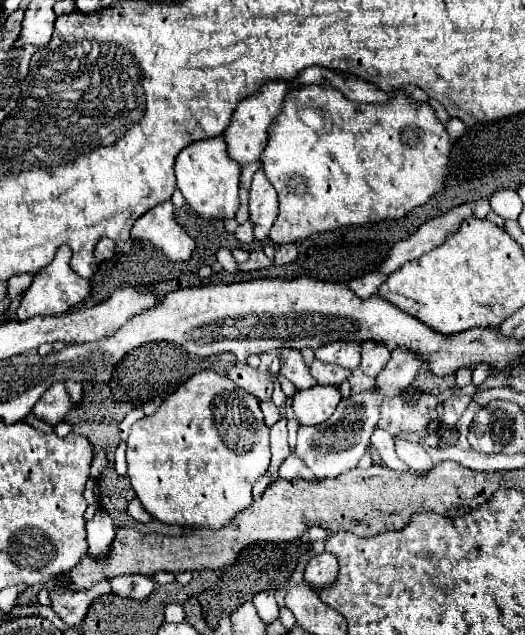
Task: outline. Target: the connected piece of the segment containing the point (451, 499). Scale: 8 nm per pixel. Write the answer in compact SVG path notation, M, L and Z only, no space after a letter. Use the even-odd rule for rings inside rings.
M443 461L433 467L427 475L415 475L391 471L383 465L373 465L369 469L351 469L335 479L323 481L303 481L303 479L277 479L271 483L259 499L253 499L251 507L241 511L237 519L217 531L189 529L181 535L147 535L135 529L121 527L115 533L111 543L111 555L105 559L95 559L87 553L79 561L79 567L67 575L59 575L49 585L29 587L17 597L17 605L37 605L37 595L41 589L55 587L55 583L67 583L75 591L85 591L99 581L109 581L119 575L141 573L153 575L157 571L201 571L204 569L223 569L233 565L243 547L261 541L293 541L313 525L321 525L327 531L349 531L357 537L373 537L383 531L403 529L413 513L439 513L445 517L463 517L475 507L487 503L497 489L503 487L505 473L477 473L467 467L461 467L453 461Z

